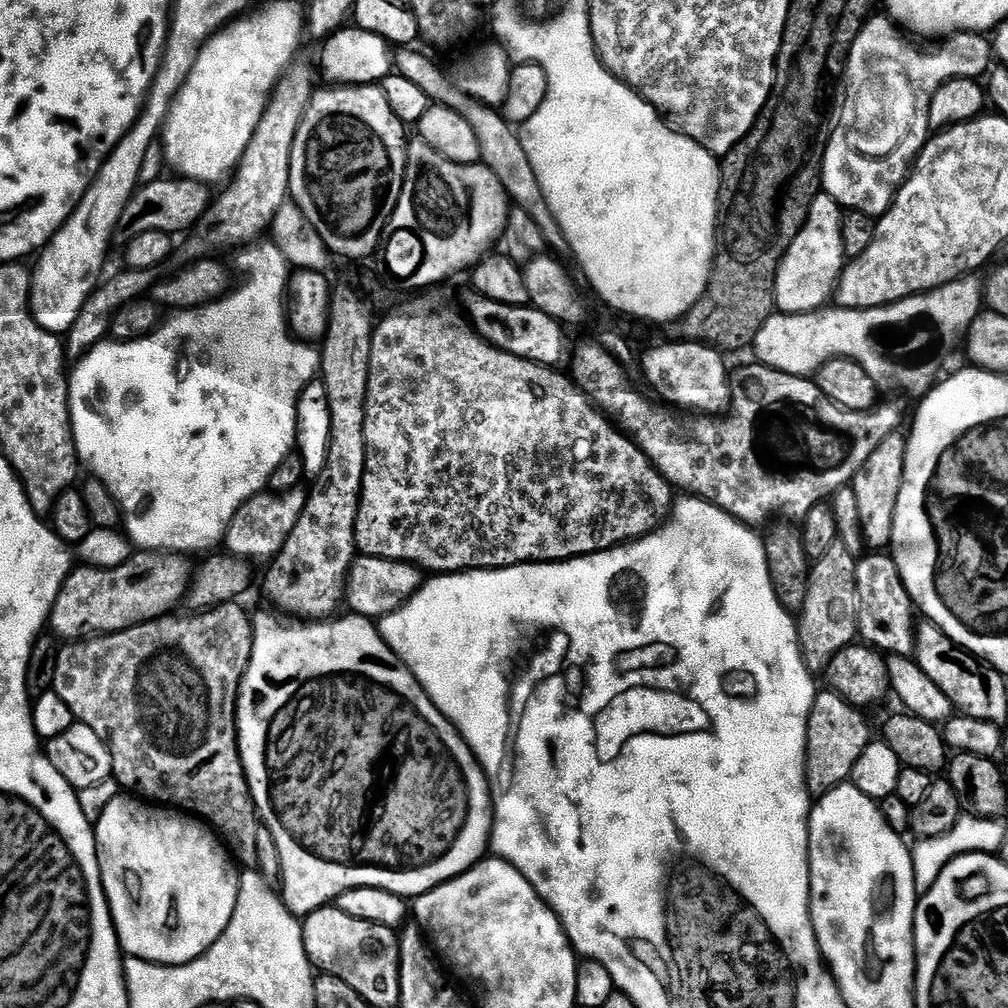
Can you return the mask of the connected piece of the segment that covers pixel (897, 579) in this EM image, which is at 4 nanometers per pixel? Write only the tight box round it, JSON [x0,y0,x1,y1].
[856,554,916,657]

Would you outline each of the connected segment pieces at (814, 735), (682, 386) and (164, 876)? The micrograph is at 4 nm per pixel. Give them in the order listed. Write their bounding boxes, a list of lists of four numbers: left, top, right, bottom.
[[808,690,874,798],[644,340,734,414],[94,794,240,964]]

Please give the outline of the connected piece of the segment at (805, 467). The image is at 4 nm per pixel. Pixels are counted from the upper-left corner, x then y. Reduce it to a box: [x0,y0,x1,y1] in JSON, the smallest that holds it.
[574,343,904,526]

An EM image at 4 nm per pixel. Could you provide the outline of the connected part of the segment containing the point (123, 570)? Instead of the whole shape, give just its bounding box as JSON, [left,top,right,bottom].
[50,551,193,642]

